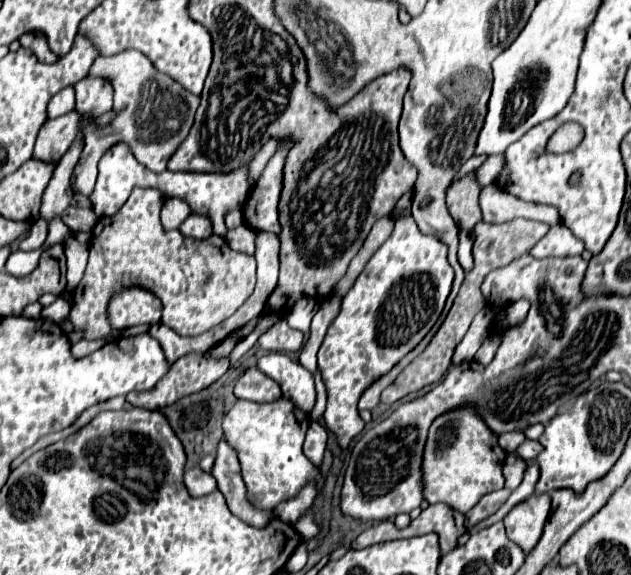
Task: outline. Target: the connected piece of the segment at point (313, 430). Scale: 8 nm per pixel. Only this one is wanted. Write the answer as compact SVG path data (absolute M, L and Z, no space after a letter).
M320 423L310 425L302 449L304 449L304 455L312 461L314 467L322 465L322 455L324 455L324 449L326 449L326 429L324 429L324 425L320 425Z

